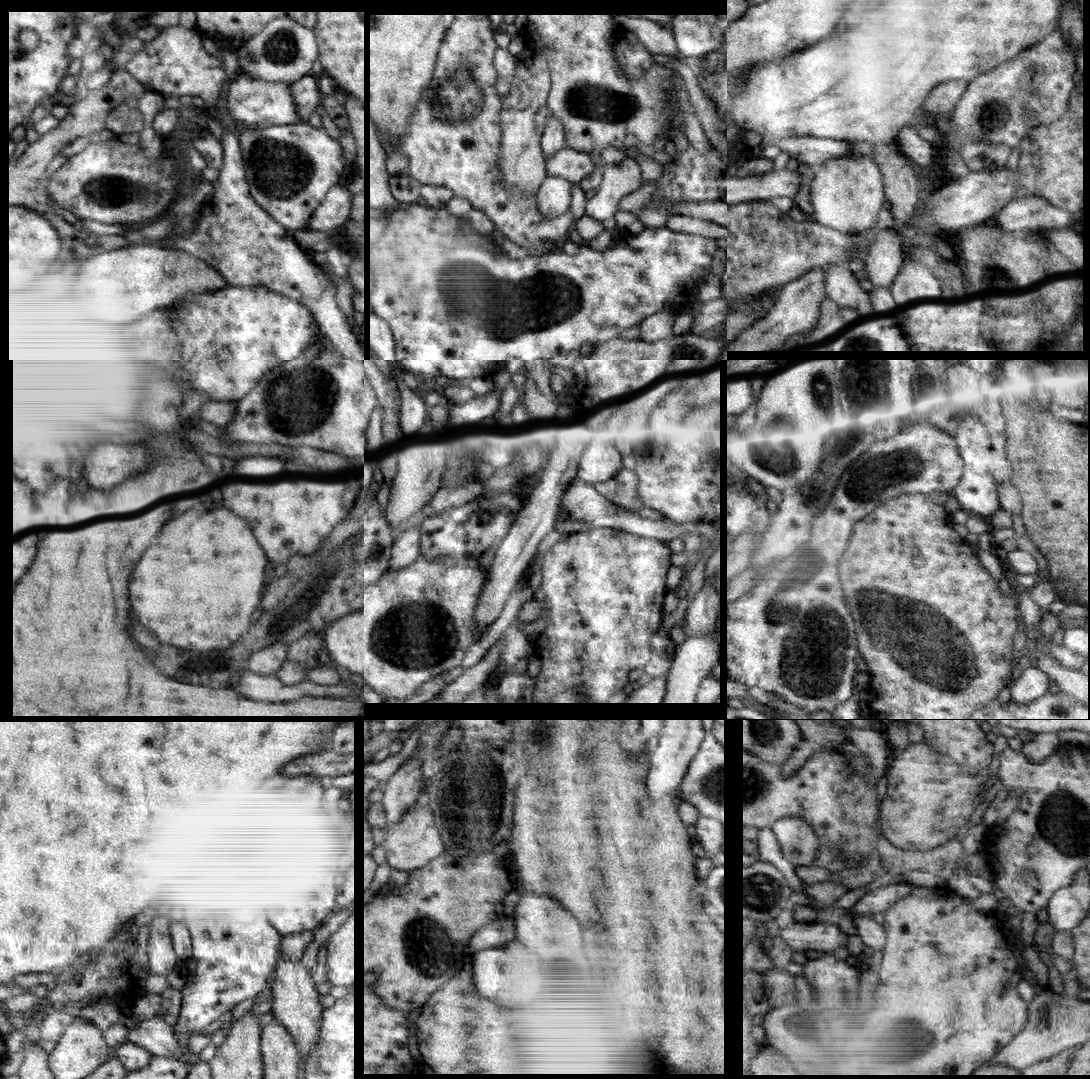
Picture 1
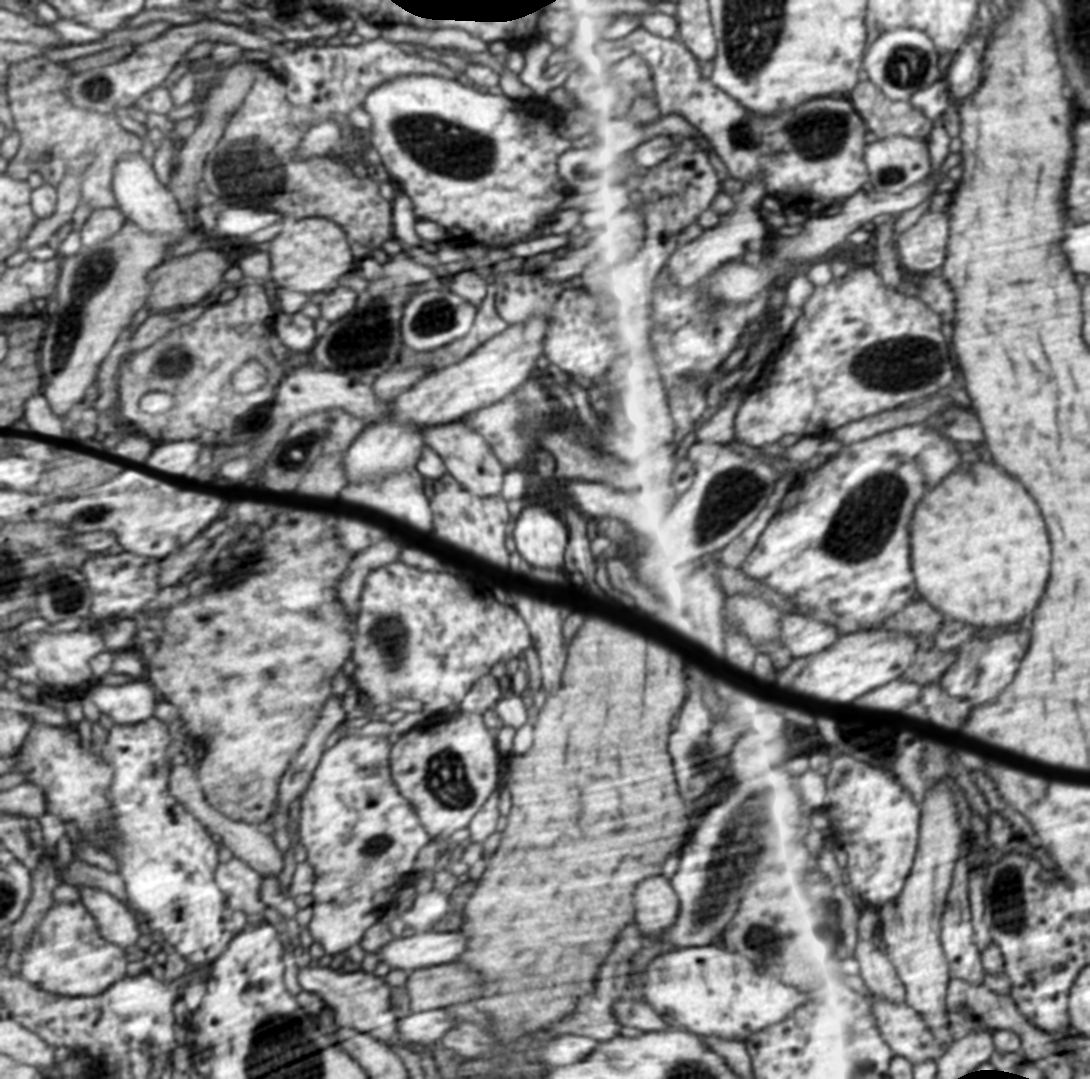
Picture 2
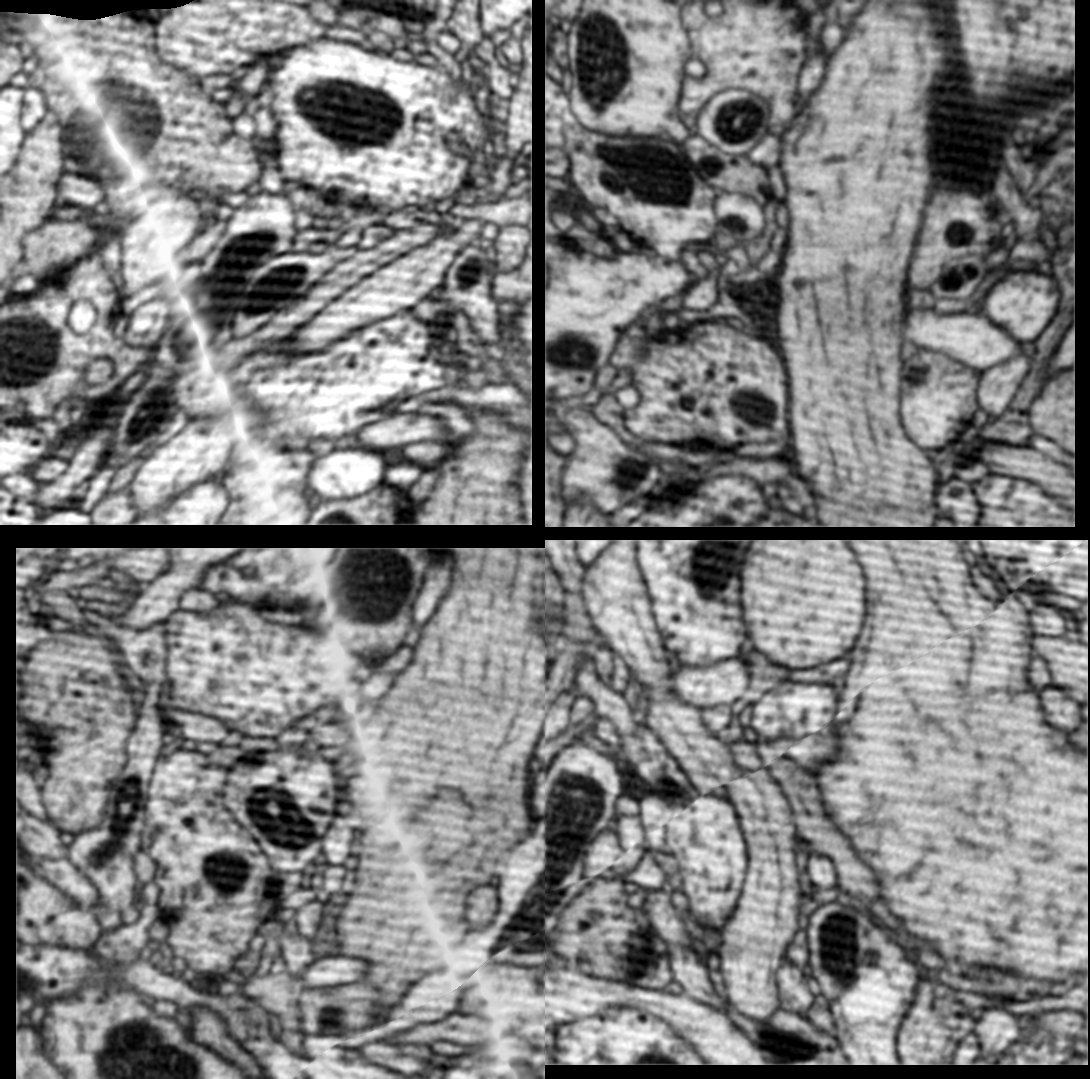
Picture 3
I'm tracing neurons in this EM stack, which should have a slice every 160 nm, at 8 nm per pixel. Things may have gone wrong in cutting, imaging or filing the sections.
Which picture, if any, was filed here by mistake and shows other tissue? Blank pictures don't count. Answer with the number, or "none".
none

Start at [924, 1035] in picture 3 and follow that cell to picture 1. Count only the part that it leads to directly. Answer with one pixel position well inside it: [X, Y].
[82, 1049]

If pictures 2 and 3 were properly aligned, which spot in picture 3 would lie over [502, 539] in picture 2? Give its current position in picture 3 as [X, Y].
[316, 488]

